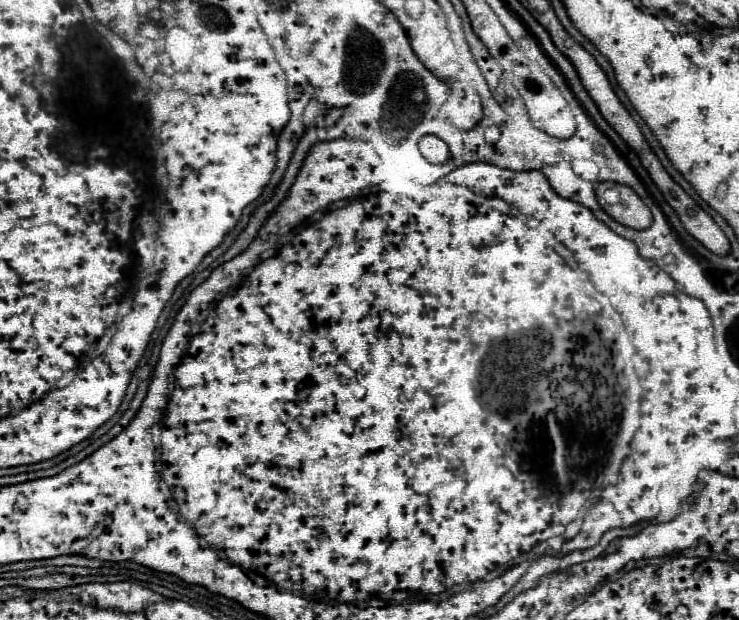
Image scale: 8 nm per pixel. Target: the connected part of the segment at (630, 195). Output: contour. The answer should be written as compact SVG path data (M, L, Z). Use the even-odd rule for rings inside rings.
M604 181L596 185L596 195L598 195L598 203L602 205L602 209L618 223L632 227L632 229L646 229L652 223L652 213L650 209L640 201L640 197L626 185L620 183L612 183L612 181ZM608 189L614 189L618 193L618 203L608 203L604 193Z

